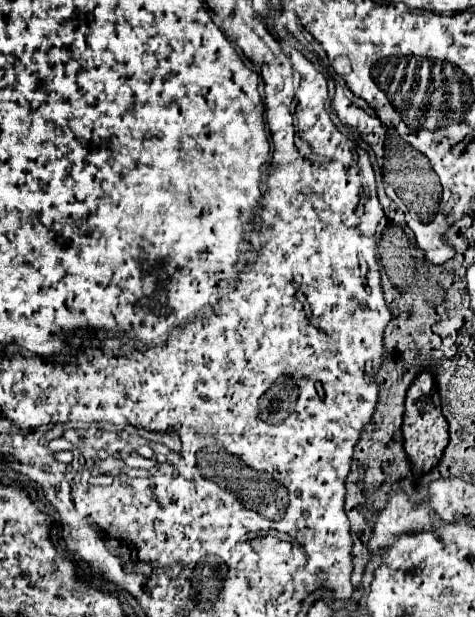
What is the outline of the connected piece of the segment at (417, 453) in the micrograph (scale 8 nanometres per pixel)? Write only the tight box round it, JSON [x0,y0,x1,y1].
[404,368,448,474]

